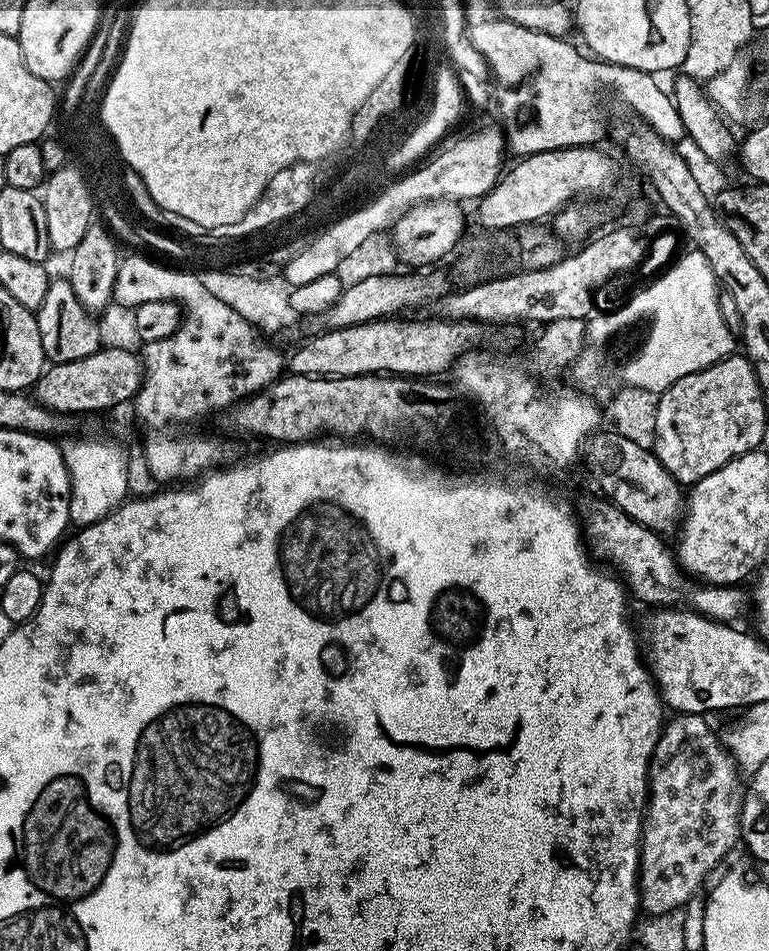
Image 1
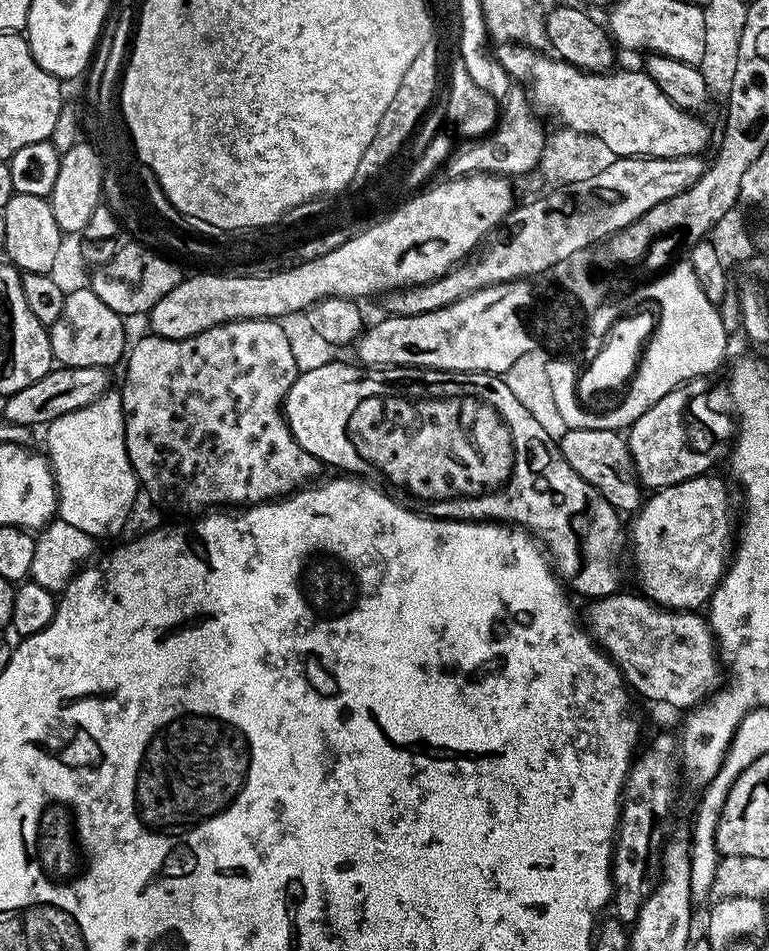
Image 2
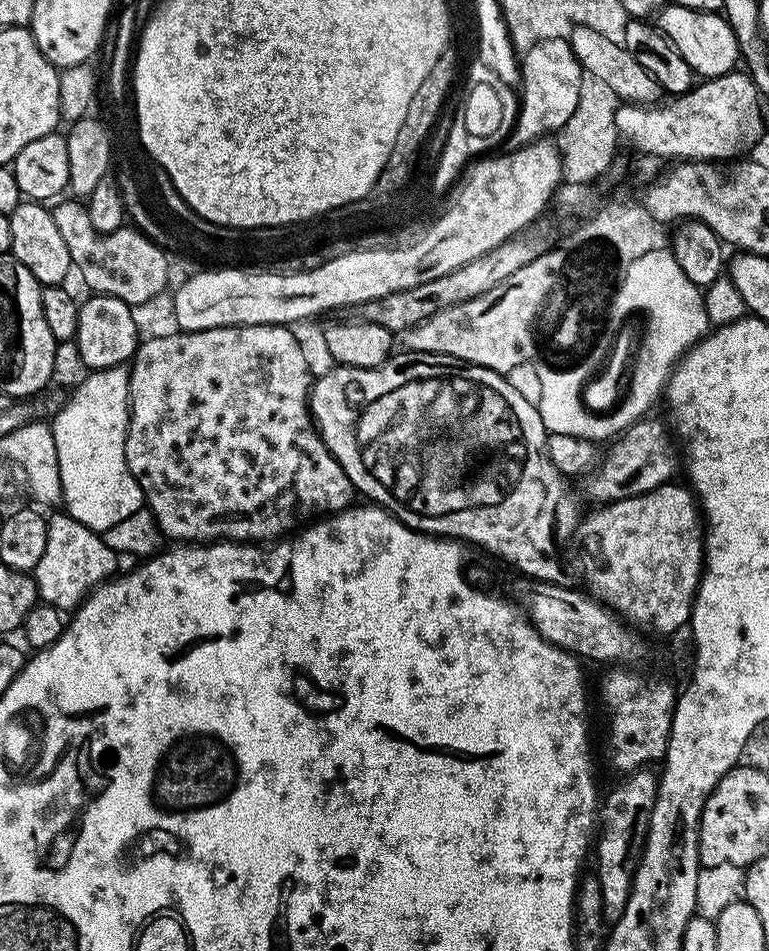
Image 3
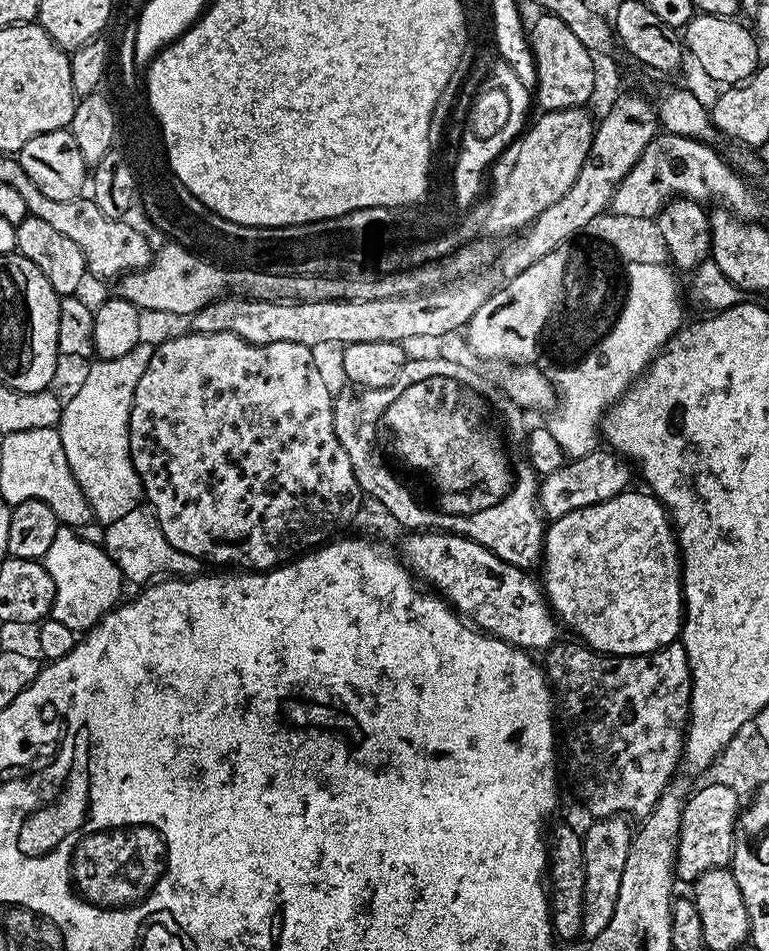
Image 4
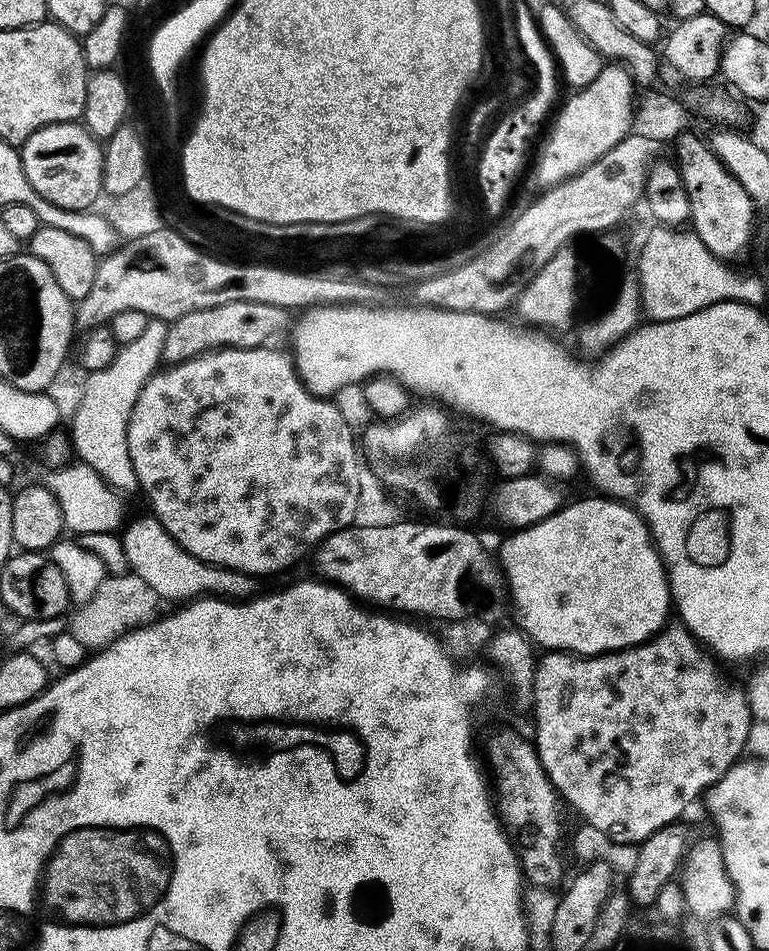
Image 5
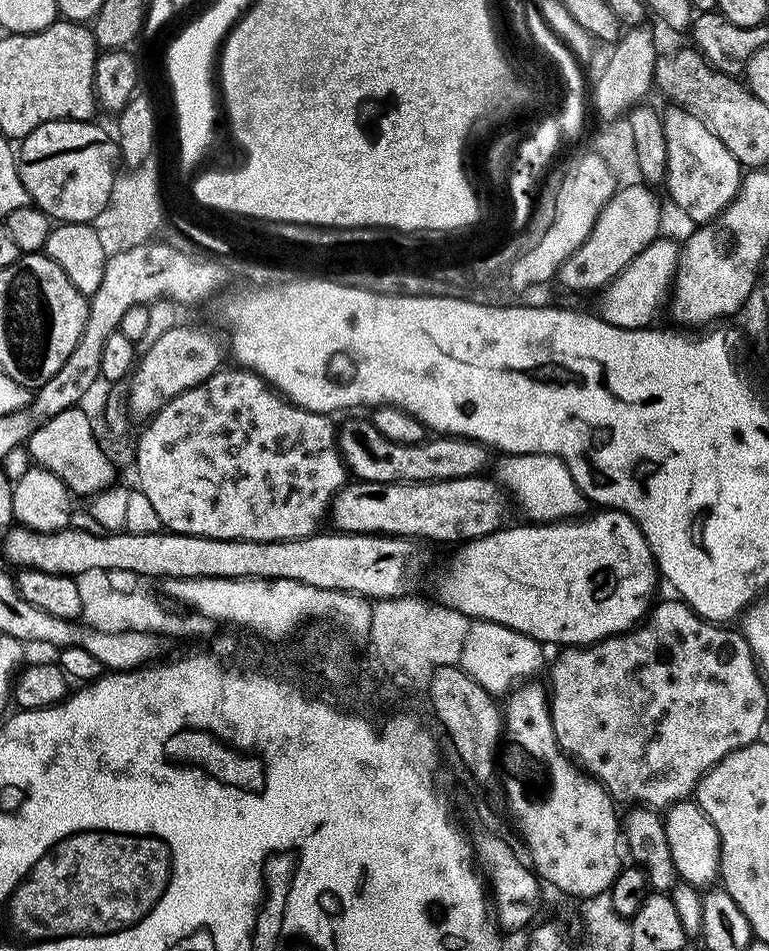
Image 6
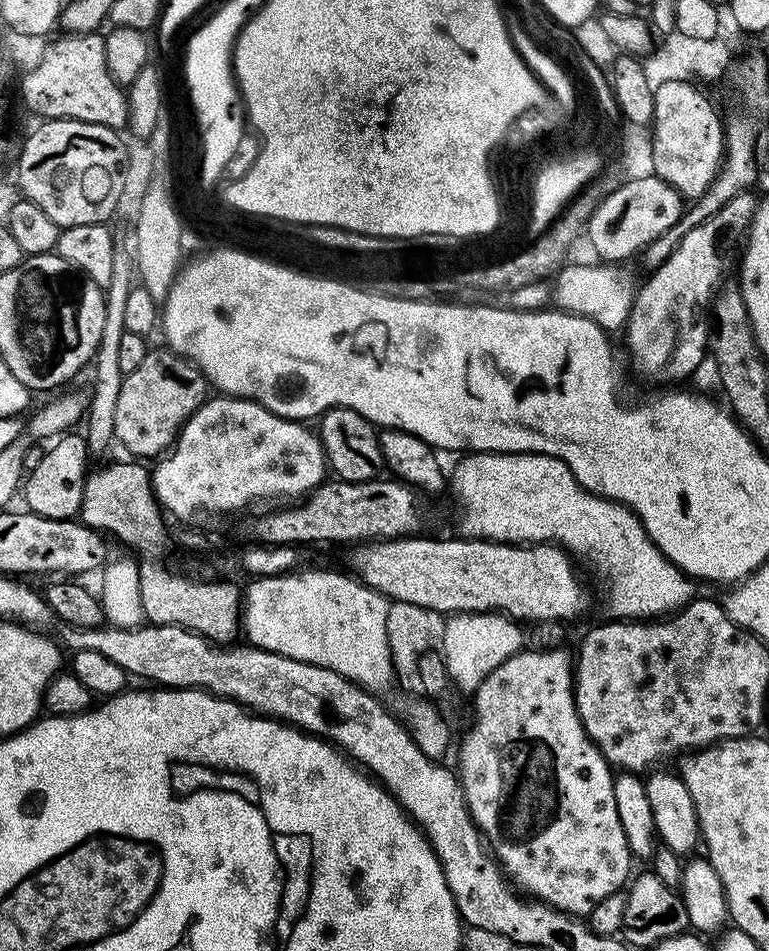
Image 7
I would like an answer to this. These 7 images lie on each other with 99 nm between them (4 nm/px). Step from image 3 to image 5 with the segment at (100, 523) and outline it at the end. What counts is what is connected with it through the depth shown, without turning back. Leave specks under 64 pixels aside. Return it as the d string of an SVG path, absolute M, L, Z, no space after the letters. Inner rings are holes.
M149 319L139 338L117 349L110 366L89 373L85 377L82 404L70 418L72 428L68 432L75 455L94 468L111 488L122 494L132 491L135 493L139 489L137 474L134 473L129 454L129 418L142 386L159 369L163 361L168 325L165 320Z

